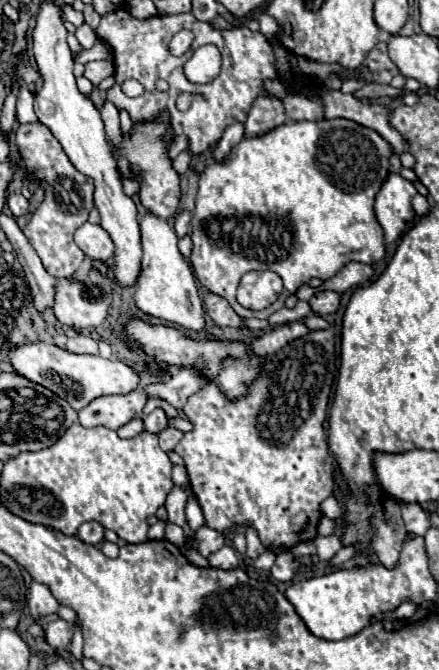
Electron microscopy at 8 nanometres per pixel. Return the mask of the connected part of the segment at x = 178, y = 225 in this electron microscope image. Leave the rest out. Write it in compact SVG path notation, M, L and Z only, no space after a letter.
M180 211L180 213L174 217L174 229L176 229L176 233L178 233L180 237L184 237L184 235L188 233L188 229L190 229L190 219L192 219L192 215L190 215L188 211Z

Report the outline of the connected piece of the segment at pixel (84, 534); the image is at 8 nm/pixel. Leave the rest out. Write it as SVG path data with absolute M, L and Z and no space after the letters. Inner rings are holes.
M96 521L82 523L78 529L78 539L82 539L84 543L90 543L90 545L100 545L104 541L104 527Z

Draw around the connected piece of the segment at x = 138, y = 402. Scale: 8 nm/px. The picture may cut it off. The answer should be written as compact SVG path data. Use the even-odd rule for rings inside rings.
M134 389L126 395L98 397L78 413L80 423L84 427L104 425L108 429L118 429L128 421L142 417L142 409L146 401L148 401L148 395L144 395L142 389Z

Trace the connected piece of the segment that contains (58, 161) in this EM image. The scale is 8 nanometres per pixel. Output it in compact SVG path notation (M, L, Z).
M40 123L20 125L16 131L16 145L26 180L35 181L37 177L44 177L46 183L46 197L24 227L24 235L52 277L70 277L78 271L84 259L84 251L80 251L80 247L74 243L74 231L88 221L88 213L94 205L94 185L88 177L76 171L48 127Z

